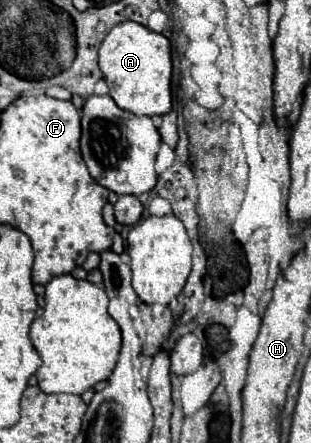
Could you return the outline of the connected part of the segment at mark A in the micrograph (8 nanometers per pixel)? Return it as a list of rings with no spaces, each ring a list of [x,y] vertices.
[[[131,20],[113,26],[99,44],[99,68],[109,86],[109,96],[121,110],[139,116],[163,116],[171,111],[171,48],[163,34]]]

